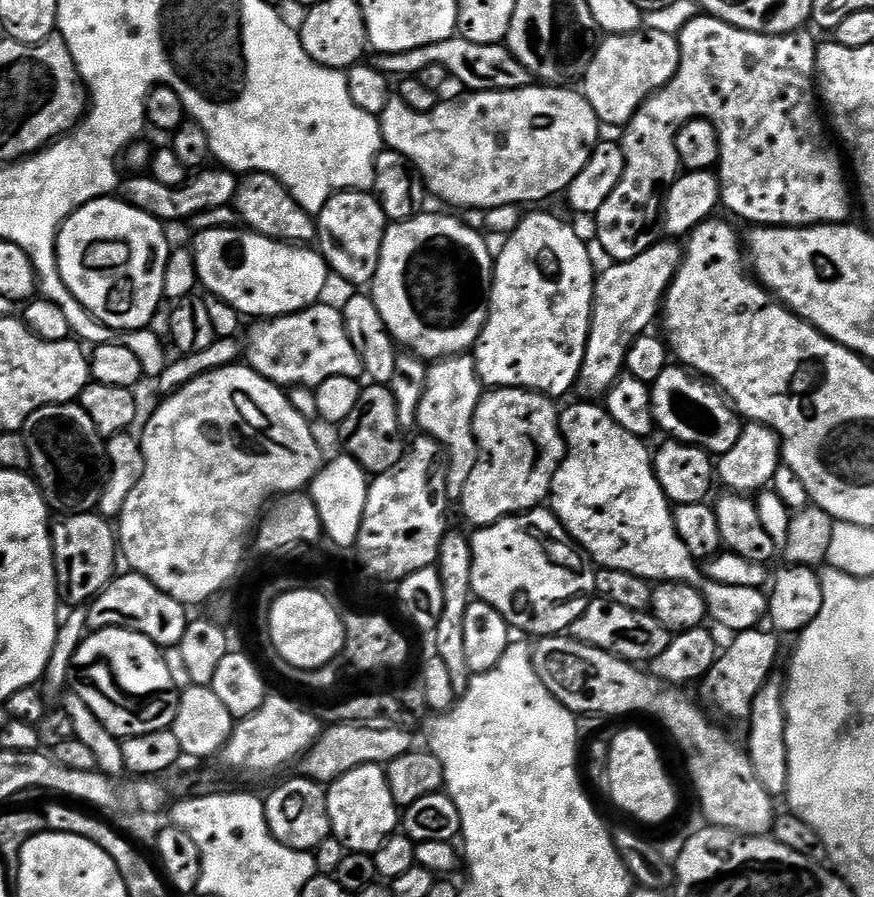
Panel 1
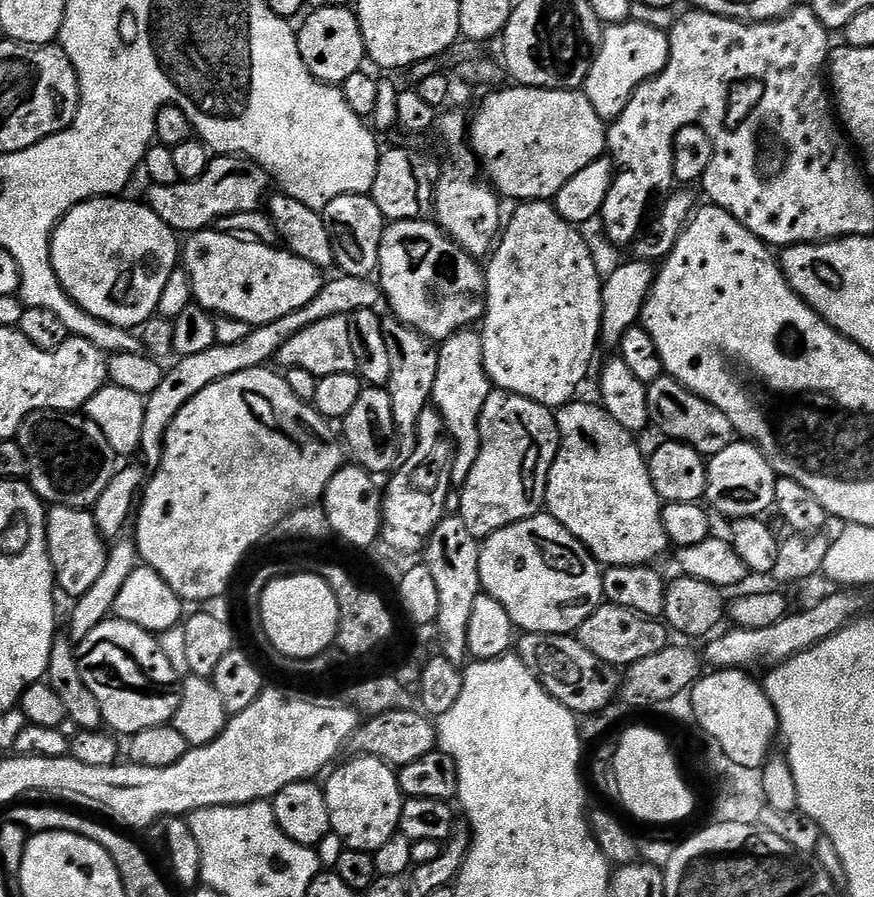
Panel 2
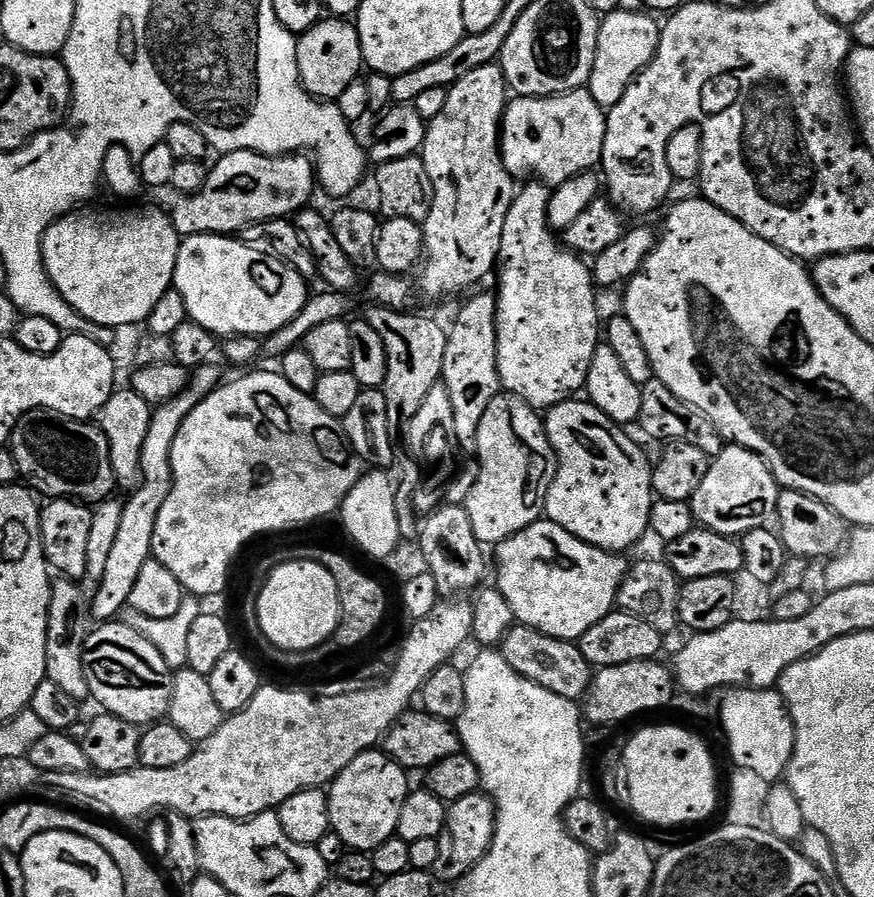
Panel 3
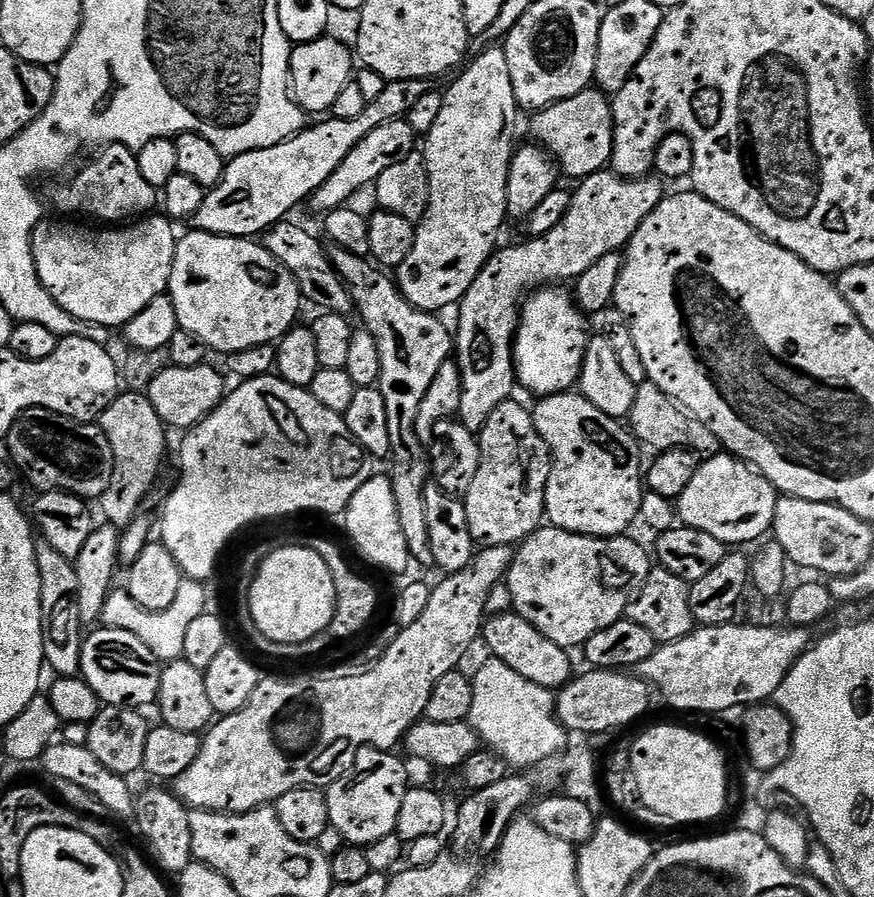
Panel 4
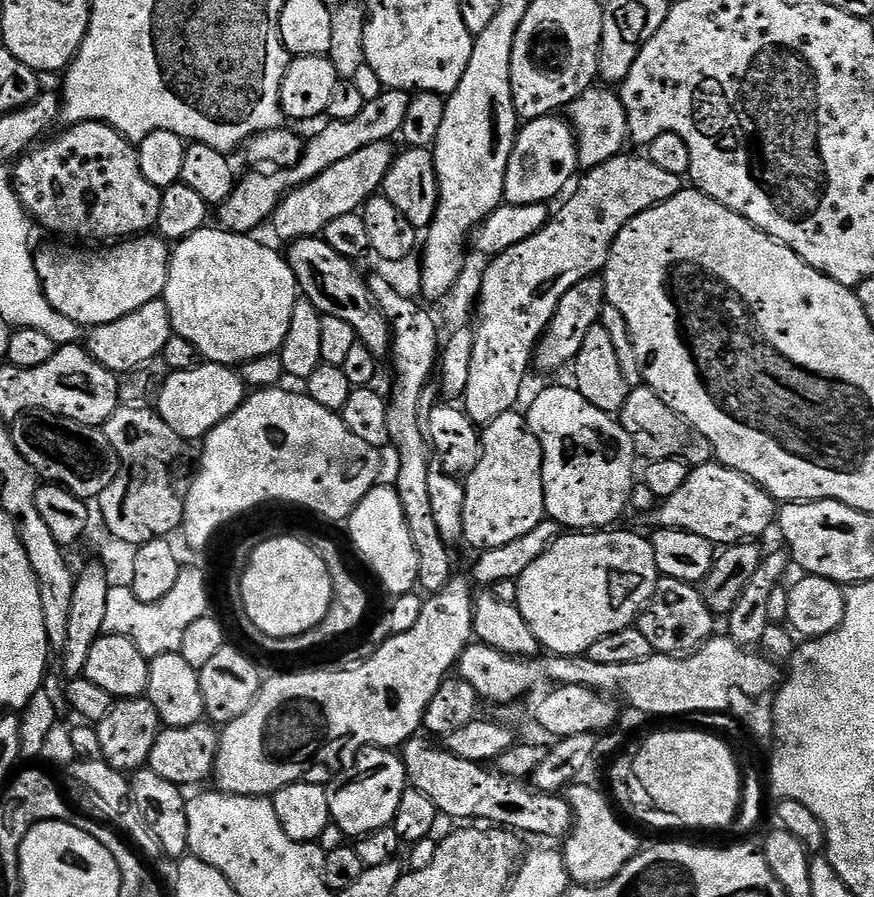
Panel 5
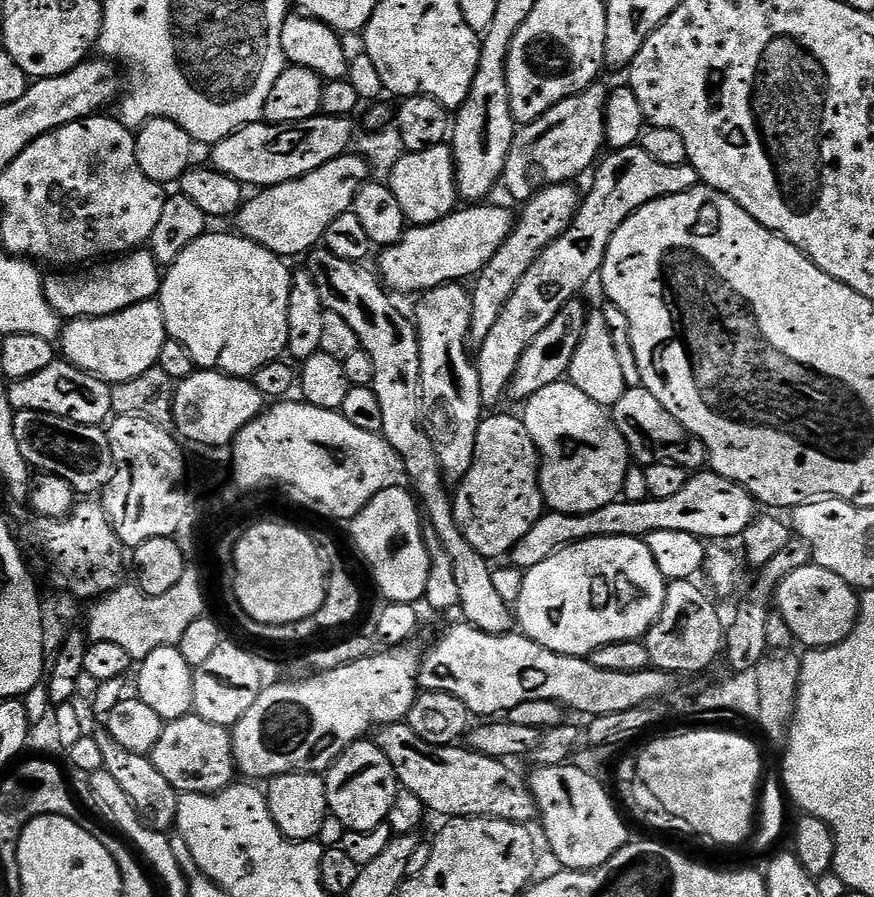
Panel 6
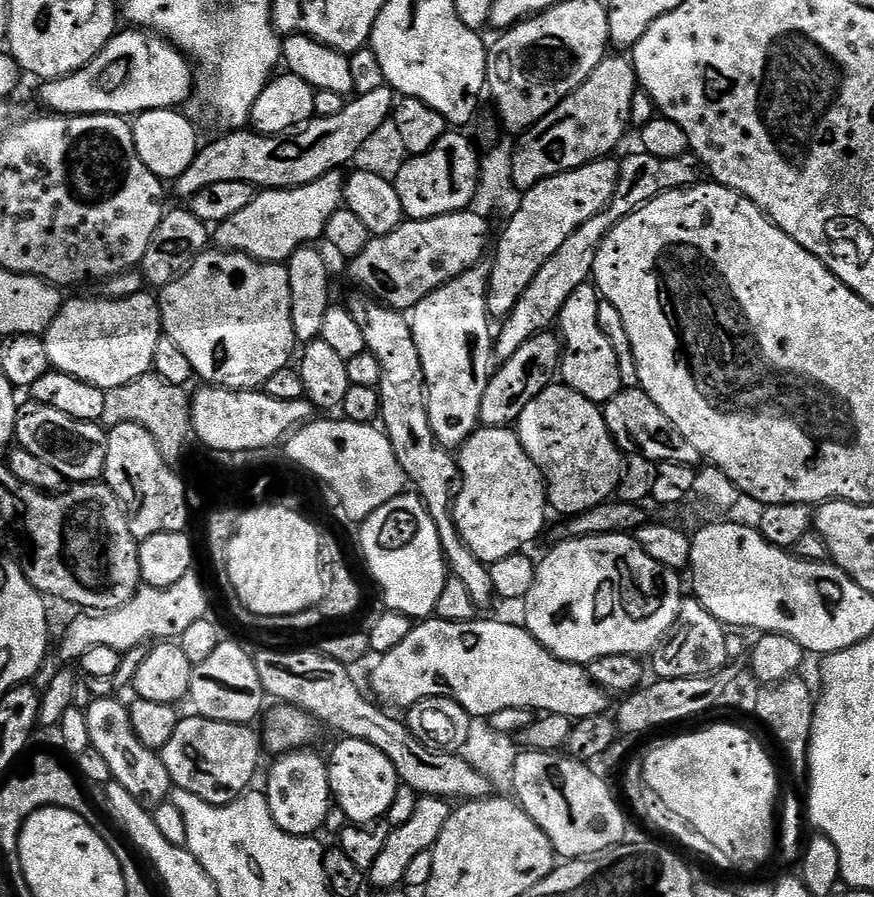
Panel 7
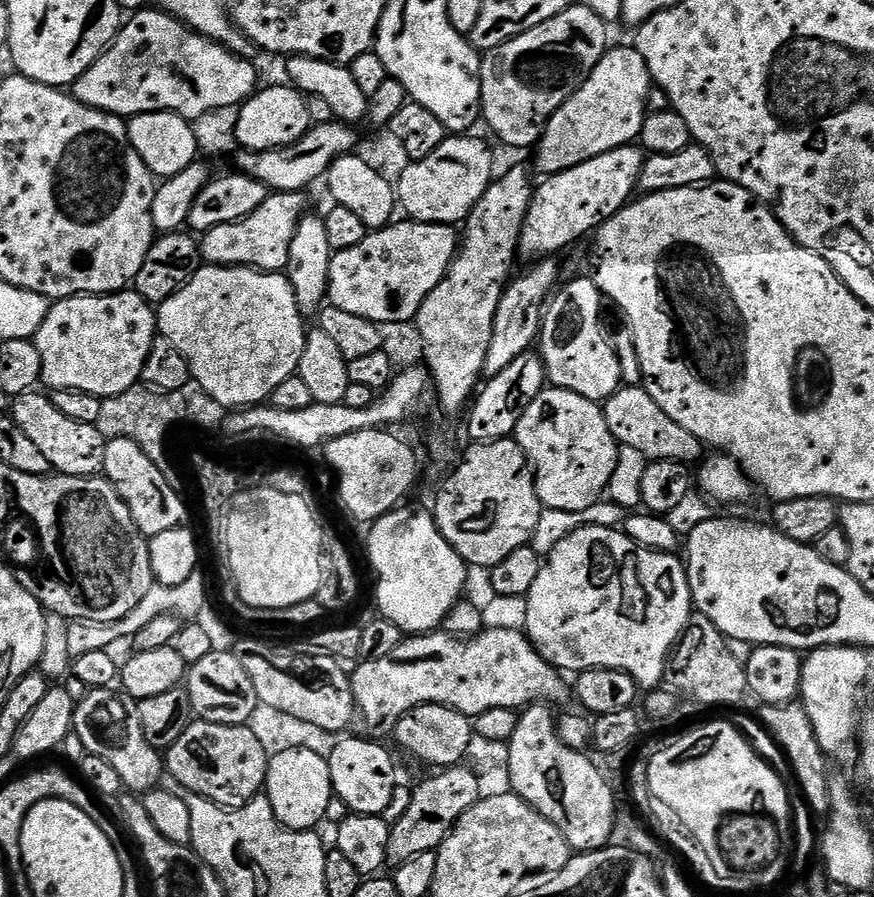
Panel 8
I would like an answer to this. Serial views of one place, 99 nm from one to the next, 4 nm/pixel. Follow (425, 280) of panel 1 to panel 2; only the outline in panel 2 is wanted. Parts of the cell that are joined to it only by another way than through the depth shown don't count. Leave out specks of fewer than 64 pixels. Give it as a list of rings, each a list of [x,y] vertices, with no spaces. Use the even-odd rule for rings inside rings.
[[[421,218],[419,220],[398,220],[389,223],[385,227],[382,234],[382,246],[380,247],[380,267],[378,269],[378,283],[383,296],[383,299],[388,300],[388,304],[392,307],[391,315],[395,319],[400,320],[406,326],[410,326],[415,332],[420,332],[427,340],[433,342],[443,342],[446,338],[450,338],[456,332],[461,332],[464,328],[472,328],[473,325],[483,317],[484,305],[486,303],[486,297],[488,294],[488,285],[486,283],[486,272],[483,267],[478,265],[477,257],[470,255],[468,252],[464,252],[460,247],[455,244],[445,232],[441,231],[440,225],[433,222],[428,218]]]

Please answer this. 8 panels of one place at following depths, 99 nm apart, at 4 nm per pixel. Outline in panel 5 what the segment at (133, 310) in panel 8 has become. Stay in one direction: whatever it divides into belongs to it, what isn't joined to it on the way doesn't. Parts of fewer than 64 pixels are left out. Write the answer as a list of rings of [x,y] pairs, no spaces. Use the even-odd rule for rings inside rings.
[[[158,299],[154,302],[146,302],[146,306],[114,322],[95,325],[87,333],[86,347],[99,364],[106,366],[111,372],[123,374],[157,359],[163,353],[166,342],[173,335],[168,308],[163,299]]]

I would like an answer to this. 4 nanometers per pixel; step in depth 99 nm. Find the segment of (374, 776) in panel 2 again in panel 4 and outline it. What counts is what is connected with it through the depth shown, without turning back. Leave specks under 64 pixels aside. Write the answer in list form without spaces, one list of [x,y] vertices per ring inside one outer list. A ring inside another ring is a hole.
[[[362,748],[357,752],[352,769],[328,785],[328,823],[344,835],[352,846],[367,846],[378,838],[393,835],[402,810],[402,798],[410,787],[408,772],[398,757],[383,748]]]

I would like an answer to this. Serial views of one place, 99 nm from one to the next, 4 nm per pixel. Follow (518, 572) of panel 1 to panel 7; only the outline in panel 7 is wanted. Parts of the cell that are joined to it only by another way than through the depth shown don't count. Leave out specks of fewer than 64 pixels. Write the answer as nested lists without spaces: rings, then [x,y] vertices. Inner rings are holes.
[[[615,531],[608,532],[605,536],[573,536],[561,539],[561,541],[557,548],[552,548],[545,554],[544,561],[541,559],[537,563],[534,586],[530,586],[530,594],[524,597],[522,601],[525,620],[523,620],[523,623],[526,625],[529,634],[550,654],[554,654],[558,659],[571,664],[587,666],[590,662],[594,662],[594,658],[606,658],[606,654],[626,654],[627,656],[644,658],[655,652],[660,641],[668,635],[669,630],[674,626],[674,622],[678,618],[678,610],[682,599],[680,580],[676,577],[679,575],[673,569],[654,562],[654,558],[650,558],[650,554],[646,554],[646,550],[642,550],[640,543],[628,534]]]

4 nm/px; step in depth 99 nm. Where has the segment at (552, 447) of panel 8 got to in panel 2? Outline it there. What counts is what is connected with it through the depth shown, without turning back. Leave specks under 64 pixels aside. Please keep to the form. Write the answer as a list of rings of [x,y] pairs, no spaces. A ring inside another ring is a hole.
[[[599,403],[565,404],[555,413],[560,431],[560,452],[548,475],[548,489],[544,495],[547,511],[570,534],[574,534],[588,547],[589,552],[601,565],[614,566],[651,565],[670,548],[666,530],[662,530],[660,509],[662,501],[650,482],[650,470],[646,452],[636,445],[637,437],[628,432]]]

